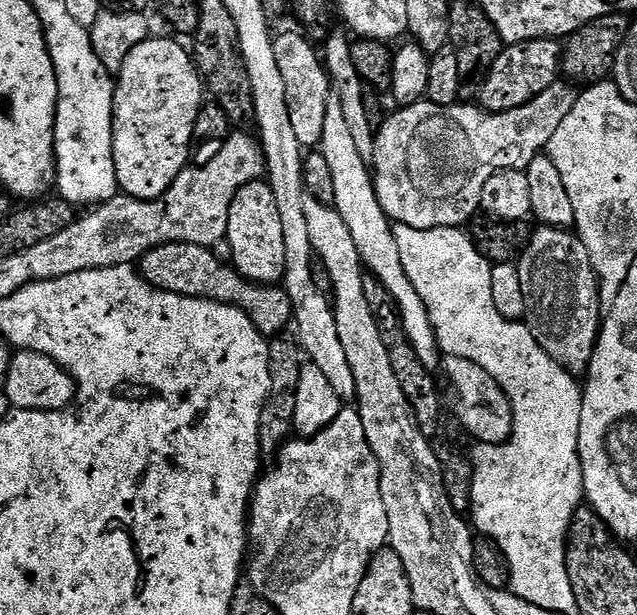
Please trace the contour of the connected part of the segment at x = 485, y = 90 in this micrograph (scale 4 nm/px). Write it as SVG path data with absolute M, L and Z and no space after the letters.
M555 39L511 43L500 52L487 71L480 88L479 105L494 114L512 111L529 103L559 79L562 59L563 45Z

